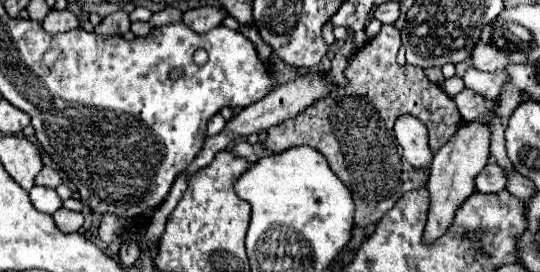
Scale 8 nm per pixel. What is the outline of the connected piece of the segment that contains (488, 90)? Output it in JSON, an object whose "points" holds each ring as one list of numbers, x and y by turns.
{"points":[[468,68,462,76,466,88,480,94,484,100,492,102,496,94,500,92,500,86,504,86,504,70,500,72,478,72,476,68]]}

